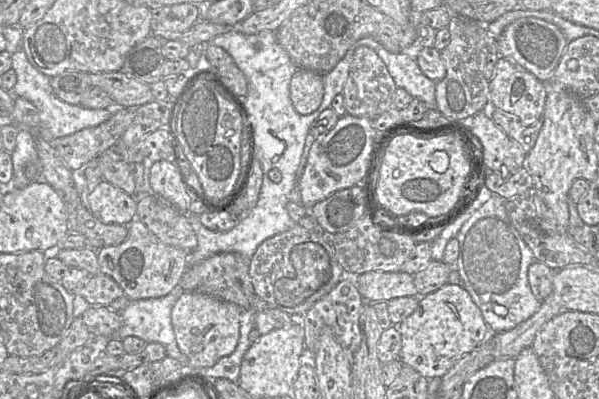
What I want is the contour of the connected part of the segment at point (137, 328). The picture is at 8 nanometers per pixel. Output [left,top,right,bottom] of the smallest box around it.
[112,284,188,371]

